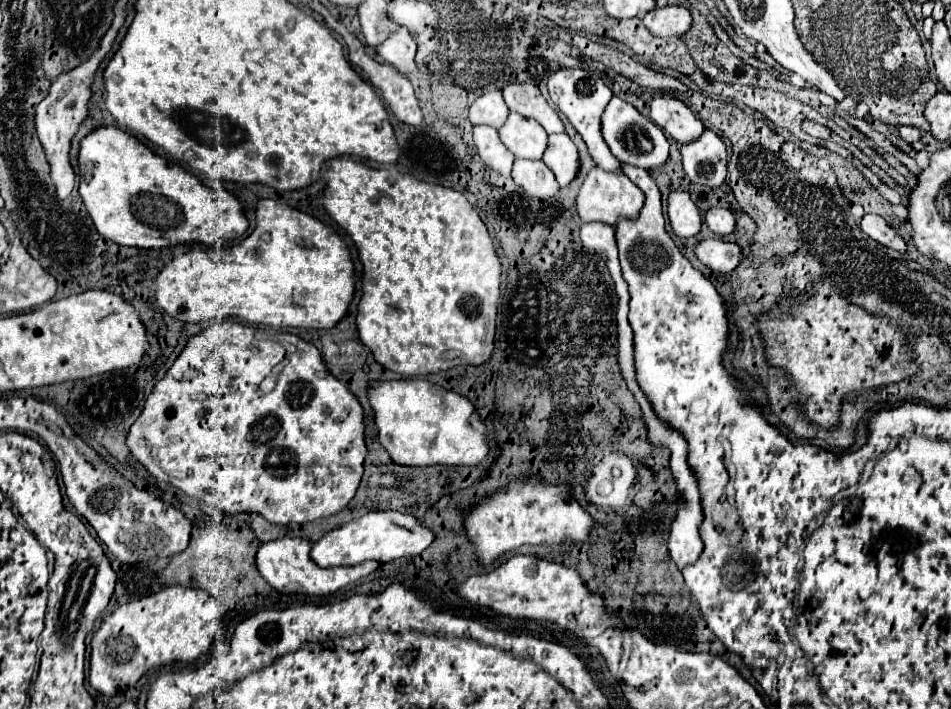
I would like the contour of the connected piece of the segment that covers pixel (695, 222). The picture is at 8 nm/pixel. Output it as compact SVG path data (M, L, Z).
M672 191L668 197L668 219L672 231L682 237L690 239L700 233L702 217L698 207L692 203L688 191Z

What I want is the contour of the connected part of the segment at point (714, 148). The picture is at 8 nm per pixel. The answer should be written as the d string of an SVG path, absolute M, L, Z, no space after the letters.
M710 129L696 143L682 145L682 163L692 183L720 187L728 179L728 153L724 141Z

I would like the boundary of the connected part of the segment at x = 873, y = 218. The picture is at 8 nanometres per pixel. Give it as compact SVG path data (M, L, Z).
M864 215L860 227L862 227L862 231L864 231L870 239L878 241L880 245L886 245L886 247L890 247L890 249L894 249L894 251L900 251L900 253L906 251L904 239L902 239L882 217L878 217L878 215Z

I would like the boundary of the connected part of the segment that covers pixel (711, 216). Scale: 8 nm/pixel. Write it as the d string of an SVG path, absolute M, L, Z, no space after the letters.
M722 207L708 209L706 215L704 215L704 221L710 227L710 231L716 233L718 237L726 237L726 235L730 235L730 233L736 231L736 219L734 219L734 215L728 209L722 209Z

